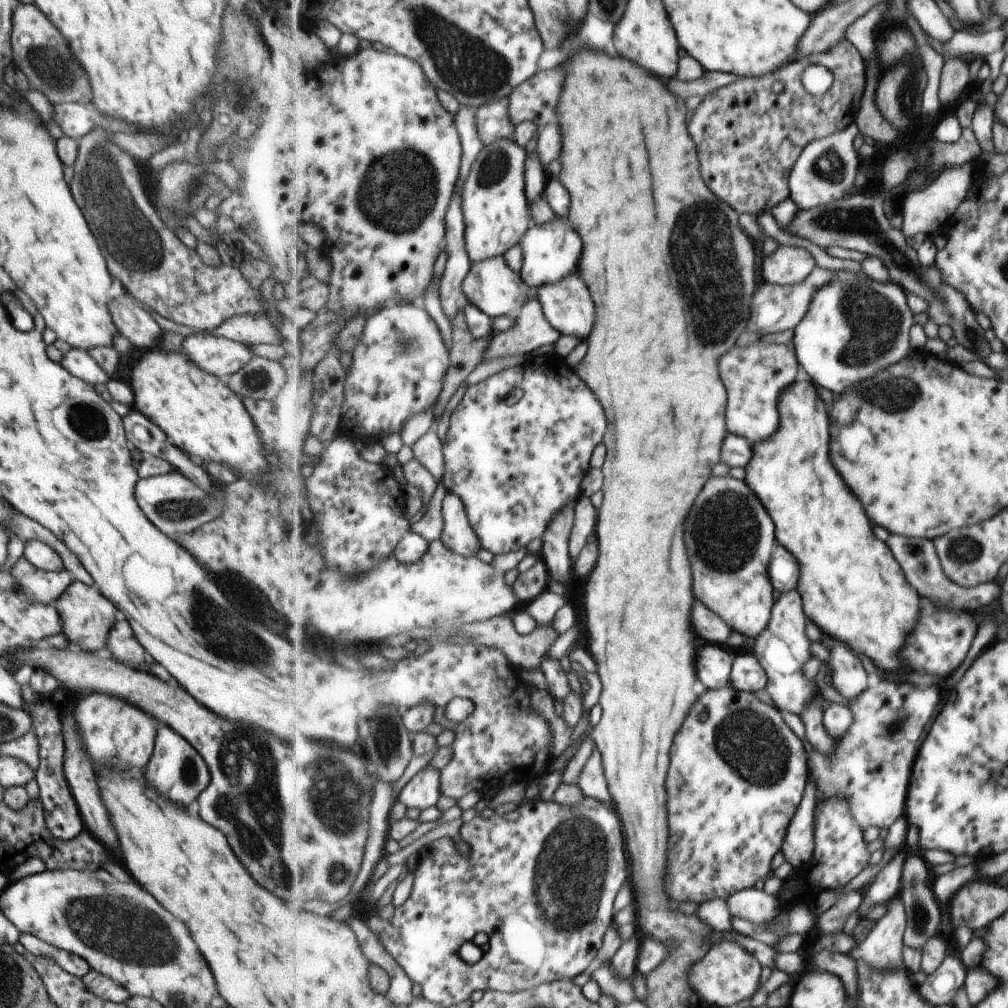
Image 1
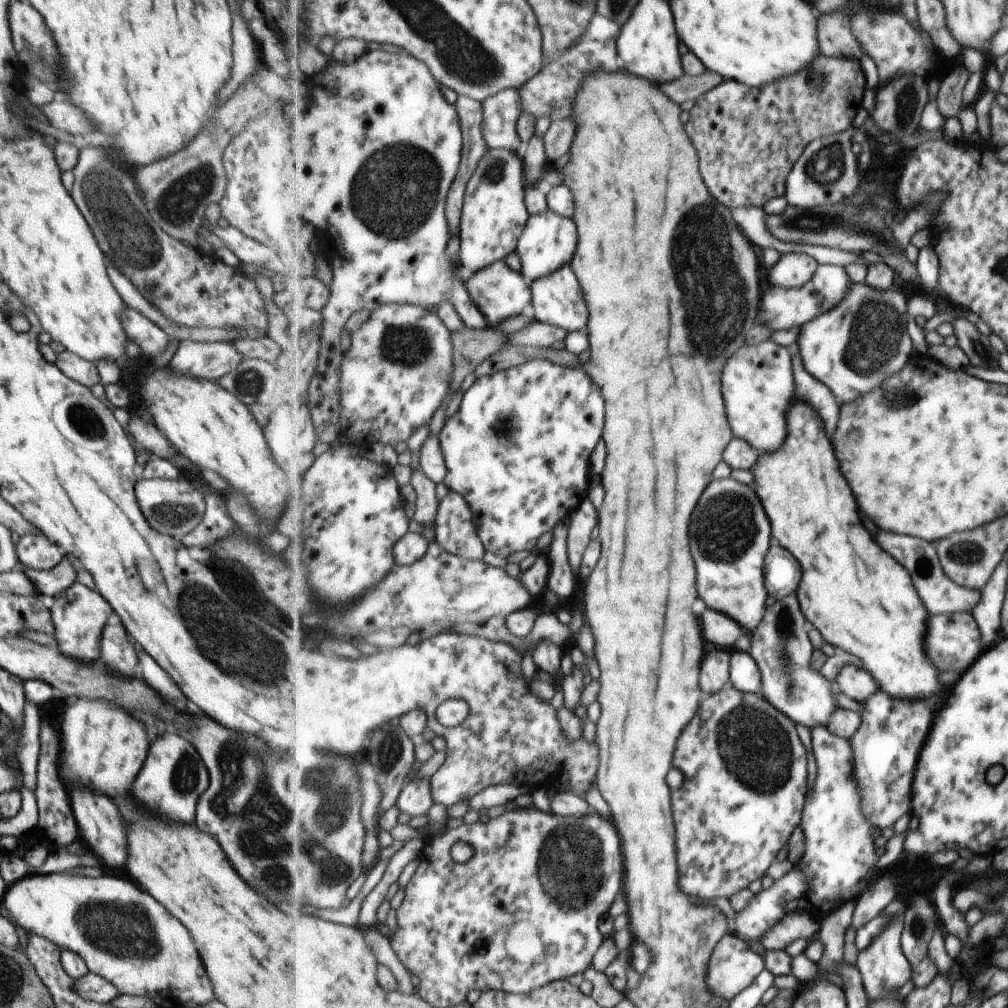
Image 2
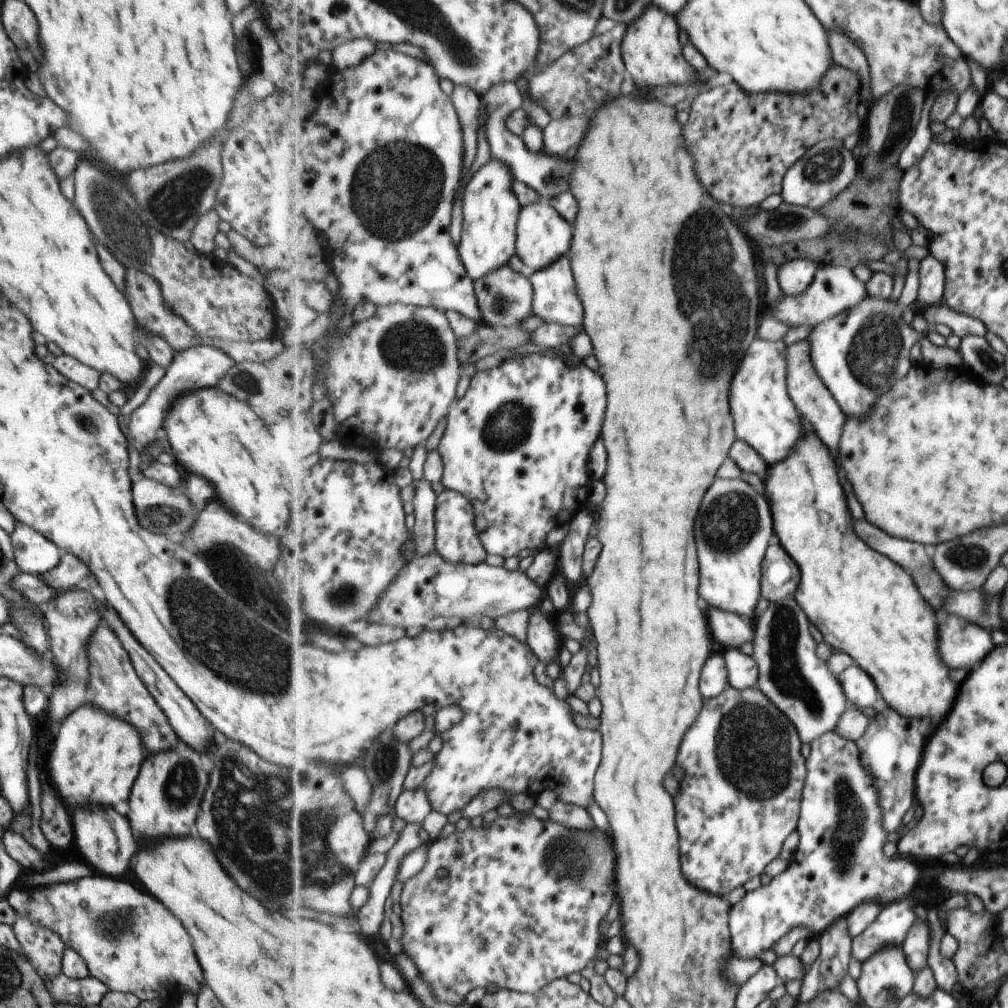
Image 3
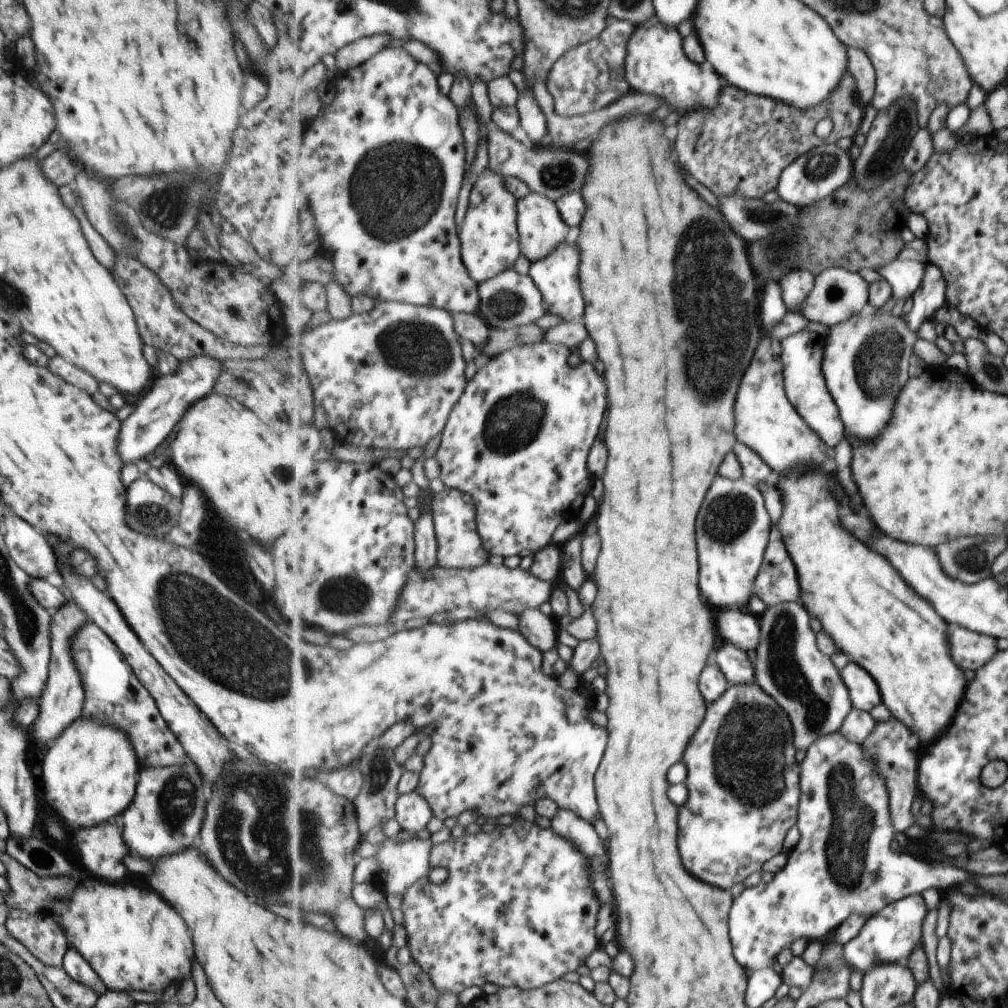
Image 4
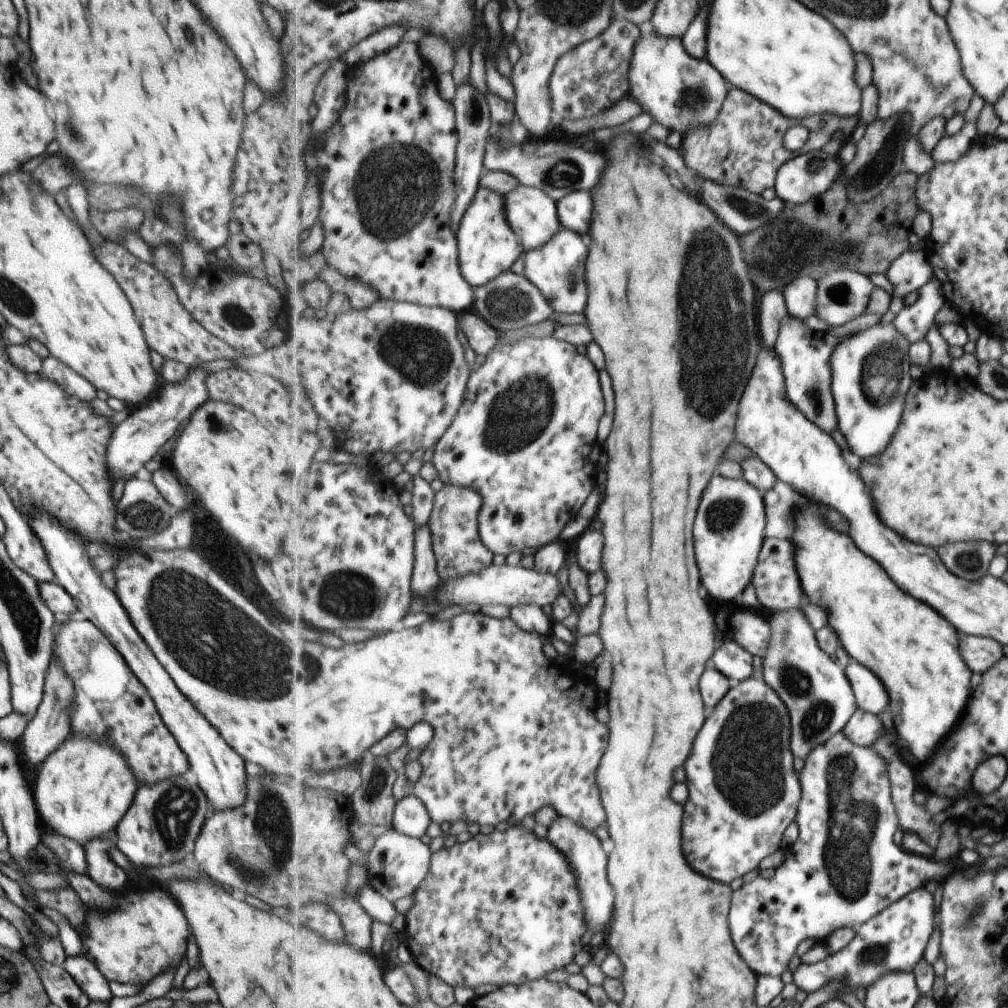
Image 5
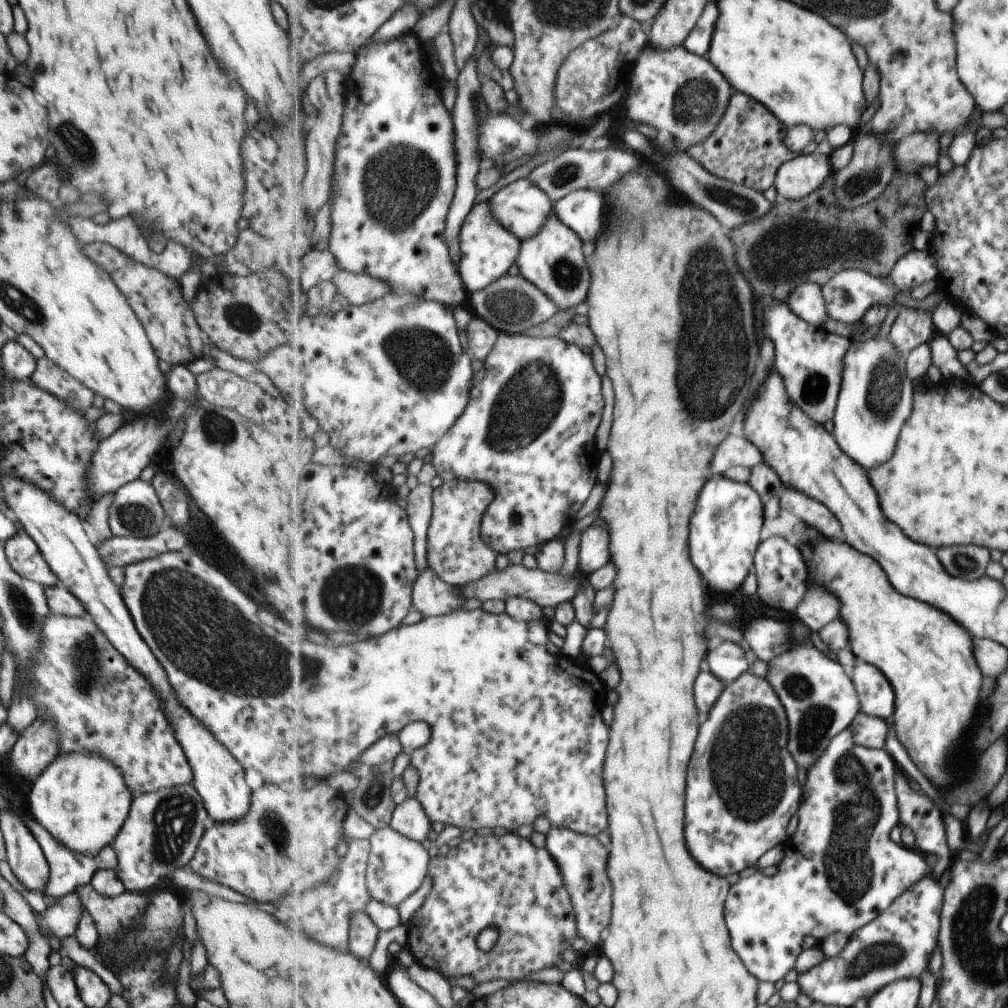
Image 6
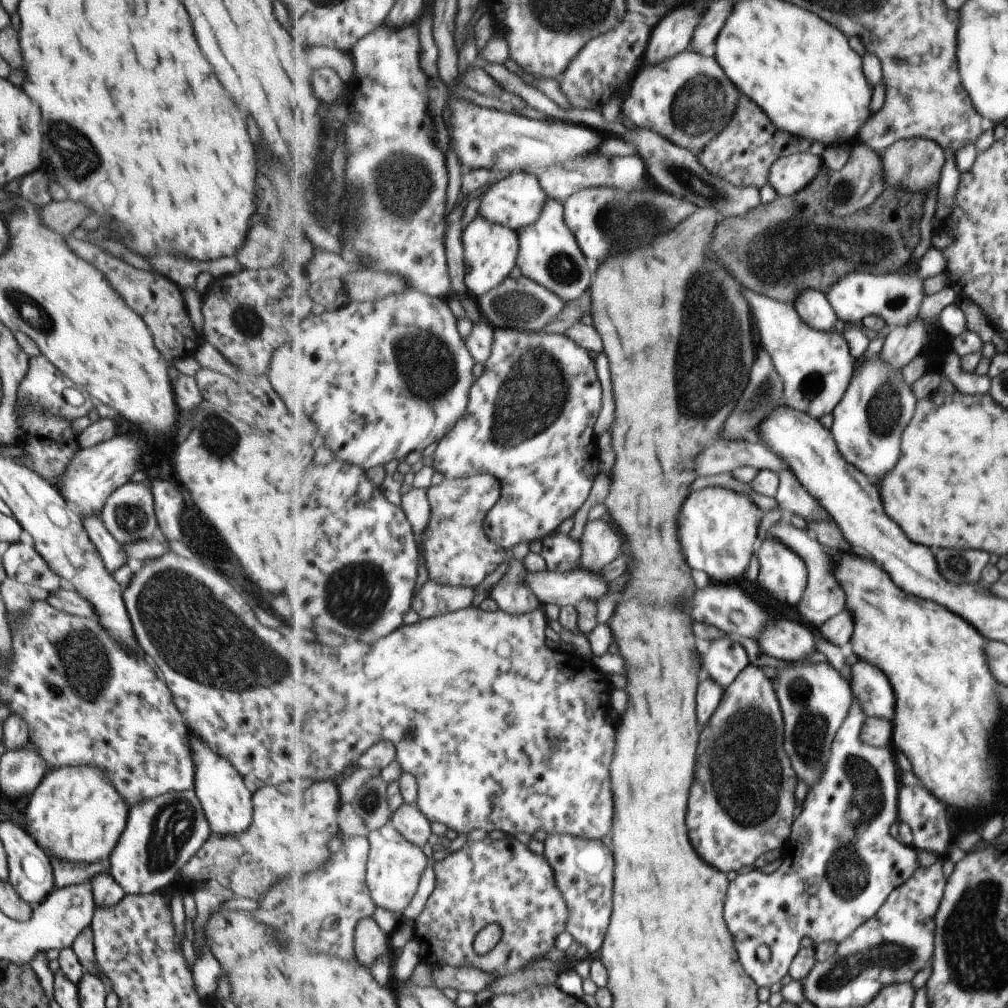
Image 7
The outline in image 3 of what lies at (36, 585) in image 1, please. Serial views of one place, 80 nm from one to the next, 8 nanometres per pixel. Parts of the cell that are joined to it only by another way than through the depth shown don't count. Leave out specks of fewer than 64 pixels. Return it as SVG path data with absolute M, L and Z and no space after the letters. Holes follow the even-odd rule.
M61 552L59 562L51 570L38 577L57 592L61 588L82 585L83 574L87 574L87 568L83 566L83 562L77 560L73 554Z

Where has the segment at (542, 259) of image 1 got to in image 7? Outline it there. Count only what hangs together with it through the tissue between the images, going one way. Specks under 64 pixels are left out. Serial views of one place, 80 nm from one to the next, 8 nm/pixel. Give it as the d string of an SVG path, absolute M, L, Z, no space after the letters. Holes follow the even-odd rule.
M525 171L511 172L508 177L495 182L483 193L478 215L483 215L488 221L519 232L539 220L547 201L546 190L543 190L536 175Z

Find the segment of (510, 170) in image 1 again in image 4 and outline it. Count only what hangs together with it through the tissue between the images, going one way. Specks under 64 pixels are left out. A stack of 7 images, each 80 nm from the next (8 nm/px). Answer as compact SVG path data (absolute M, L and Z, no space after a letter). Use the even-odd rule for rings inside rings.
M488 169L474 183L460 230L462 259L470 275L482 283L515 266L522 254L518 229L518 199L506 187L504 176Z

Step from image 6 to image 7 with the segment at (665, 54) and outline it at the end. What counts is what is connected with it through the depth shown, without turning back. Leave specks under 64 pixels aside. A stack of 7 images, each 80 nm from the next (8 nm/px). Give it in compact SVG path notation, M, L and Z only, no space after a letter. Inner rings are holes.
M685 49L656 65L642 61L621 111L636 126L655 130L699 154L730 124L741 105L741 94L715 57Z

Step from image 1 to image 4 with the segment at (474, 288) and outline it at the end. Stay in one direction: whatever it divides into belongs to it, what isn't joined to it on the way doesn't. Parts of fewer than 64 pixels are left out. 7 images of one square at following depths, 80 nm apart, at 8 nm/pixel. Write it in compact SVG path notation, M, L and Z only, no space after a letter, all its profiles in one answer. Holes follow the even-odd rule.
M513 267L504 270L501 274L478 283L482 308L480 315L486 322L498 329L515 329L517 327L533 324L546 313L544 300L531 275L521 275Z

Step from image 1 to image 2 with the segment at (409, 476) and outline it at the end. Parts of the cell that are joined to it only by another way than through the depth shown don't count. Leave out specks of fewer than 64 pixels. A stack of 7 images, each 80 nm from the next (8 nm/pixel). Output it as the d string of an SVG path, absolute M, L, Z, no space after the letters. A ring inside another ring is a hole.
M410 467L412 472L410 484L416 491L415 510L411 518L426 526L426 530L421 534L427 537L429 542L433 542L436 538L435 522L438 518L438 506L440 505L439 496L437 496L437 483L431 480L423 469Z

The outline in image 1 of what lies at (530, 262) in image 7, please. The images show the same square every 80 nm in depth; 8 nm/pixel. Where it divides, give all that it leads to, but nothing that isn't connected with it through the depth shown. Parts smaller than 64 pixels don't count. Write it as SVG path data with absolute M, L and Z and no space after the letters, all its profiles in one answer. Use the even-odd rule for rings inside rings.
M579 275L534 291L551 323L562 335L585 341L595 326L595 304Z

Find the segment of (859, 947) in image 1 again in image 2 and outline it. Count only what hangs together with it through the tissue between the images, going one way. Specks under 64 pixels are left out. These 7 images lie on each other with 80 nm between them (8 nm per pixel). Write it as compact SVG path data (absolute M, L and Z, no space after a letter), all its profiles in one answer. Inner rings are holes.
M894 915L890 925L866 948L859 952L857 957L858 969L862 972L862 979L869 1000L886 997L898 988L903 988L905 982L912 978L914 966L909 962L902 947L902 932L906 925L905 915Z

